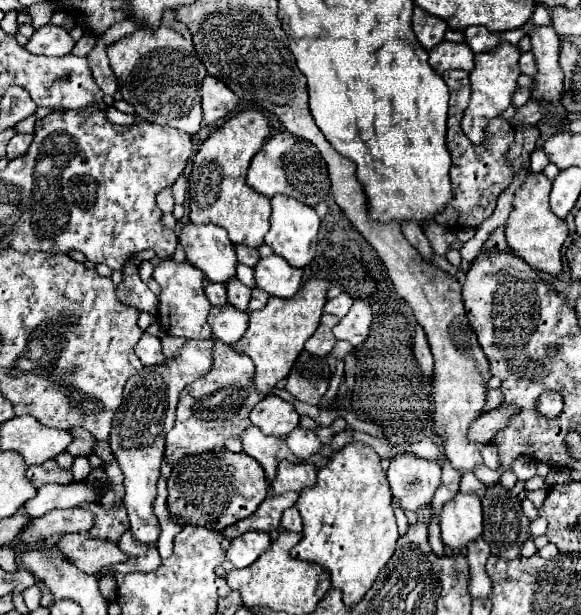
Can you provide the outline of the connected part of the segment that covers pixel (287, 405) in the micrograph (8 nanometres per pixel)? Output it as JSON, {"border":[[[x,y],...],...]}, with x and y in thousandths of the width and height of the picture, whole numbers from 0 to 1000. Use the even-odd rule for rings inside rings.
{"border":[[[461,641],[434,663],[430,686],[461,709],[489,712],[513,693],[516,676],[503,654],[492,654],[472,641]]]}

